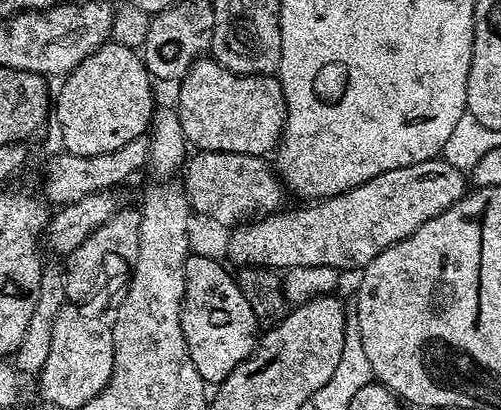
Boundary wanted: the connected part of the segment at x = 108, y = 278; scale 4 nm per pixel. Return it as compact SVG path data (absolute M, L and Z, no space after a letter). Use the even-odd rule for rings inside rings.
M132 206L120 207L115 211L77 250L73 250L65 260L65 290L68 301L91 302L103 298L110 288L122 289L131 279L139 253L139 209Z

